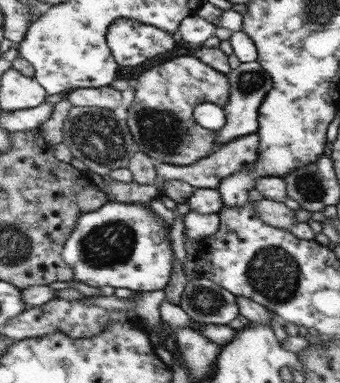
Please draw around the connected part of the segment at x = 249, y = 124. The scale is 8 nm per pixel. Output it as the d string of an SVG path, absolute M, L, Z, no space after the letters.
M257 60L240 63L235 69L230 69L225 76L229 82L228 100L222 107L225 114L225 123L214 131L216 133L214 149L221 144L234 140L236 137L256 133L259 105L261 105L261 100L272 86L269 74L257 63Z

